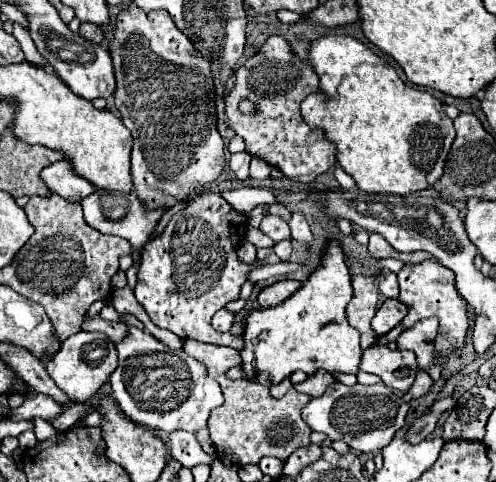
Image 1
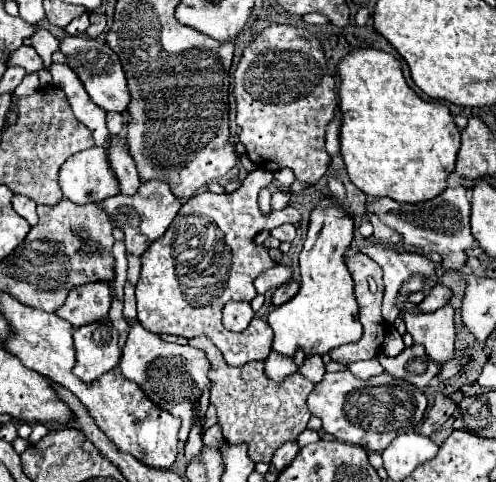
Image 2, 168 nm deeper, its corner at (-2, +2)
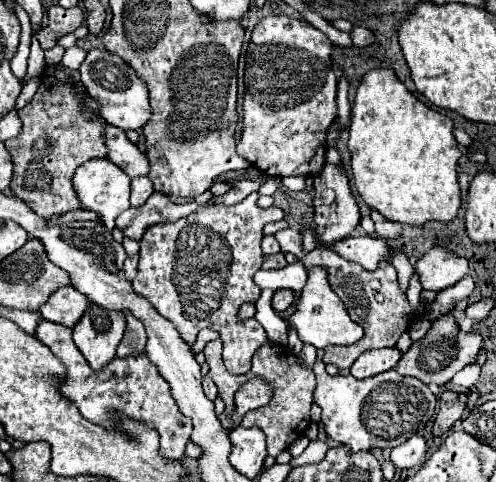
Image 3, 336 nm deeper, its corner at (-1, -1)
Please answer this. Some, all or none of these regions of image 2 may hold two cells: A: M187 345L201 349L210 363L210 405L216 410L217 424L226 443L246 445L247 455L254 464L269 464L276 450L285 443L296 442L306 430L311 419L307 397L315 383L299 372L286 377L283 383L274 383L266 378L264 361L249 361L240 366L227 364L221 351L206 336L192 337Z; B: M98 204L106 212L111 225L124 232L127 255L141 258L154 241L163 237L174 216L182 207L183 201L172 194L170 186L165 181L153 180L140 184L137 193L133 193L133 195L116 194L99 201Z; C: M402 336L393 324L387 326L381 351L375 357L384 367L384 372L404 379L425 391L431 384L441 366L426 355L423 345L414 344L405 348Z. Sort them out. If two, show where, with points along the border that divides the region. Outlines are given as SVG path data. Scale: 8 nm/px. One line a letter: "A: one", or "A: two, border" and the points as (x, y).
A: one
B: one
C: two, border (405, 348), (393, 356), (389, 356), (381, 351)

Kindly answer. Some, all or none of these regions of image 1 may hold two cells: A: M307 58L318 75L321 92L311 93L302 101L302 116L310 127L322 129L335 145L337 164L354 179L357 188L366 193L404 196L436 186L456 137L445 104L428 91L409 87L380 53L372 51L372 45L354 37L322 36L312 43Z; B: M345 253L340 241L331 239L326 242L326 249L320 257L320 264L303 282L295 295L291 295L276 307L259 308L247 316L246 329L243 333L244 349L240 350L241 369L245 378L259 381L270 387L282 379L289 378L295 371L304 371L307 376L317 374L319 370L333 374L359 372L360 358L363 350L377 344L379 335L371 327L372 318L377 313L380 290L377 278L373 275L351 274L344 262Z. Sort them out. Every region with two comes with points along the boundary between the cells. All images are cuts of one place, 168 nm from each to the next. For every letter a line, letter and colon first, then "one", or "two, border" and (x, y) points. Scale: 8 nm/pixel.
A: one
B: two, border (352, 275), (352, 295), (345, 313), (346, 319), (359, 332), (359, 345), (363, 349)

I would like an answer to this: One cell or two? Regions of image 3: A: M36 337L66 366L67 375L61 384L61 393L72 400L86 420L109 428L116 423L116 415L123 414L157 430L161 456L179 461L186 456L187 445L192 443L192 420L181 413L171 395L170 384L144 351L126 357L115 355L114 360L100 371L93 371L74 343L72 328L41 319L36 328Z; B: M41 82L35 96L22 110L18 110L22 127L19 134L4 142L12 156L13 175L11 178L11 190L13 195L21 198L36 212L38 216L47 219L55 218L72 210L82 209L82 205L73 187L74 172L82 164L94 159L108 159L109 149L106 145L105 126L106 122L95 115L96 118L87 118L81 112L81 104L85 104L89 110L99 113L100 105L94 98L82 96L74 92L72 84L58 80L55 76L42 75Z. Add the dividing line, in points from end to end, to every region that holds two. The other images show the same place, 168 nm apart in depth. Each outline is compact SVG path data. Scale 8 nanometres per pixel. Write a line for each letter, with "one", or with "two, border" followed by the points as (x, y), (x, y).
A: one
B: one

